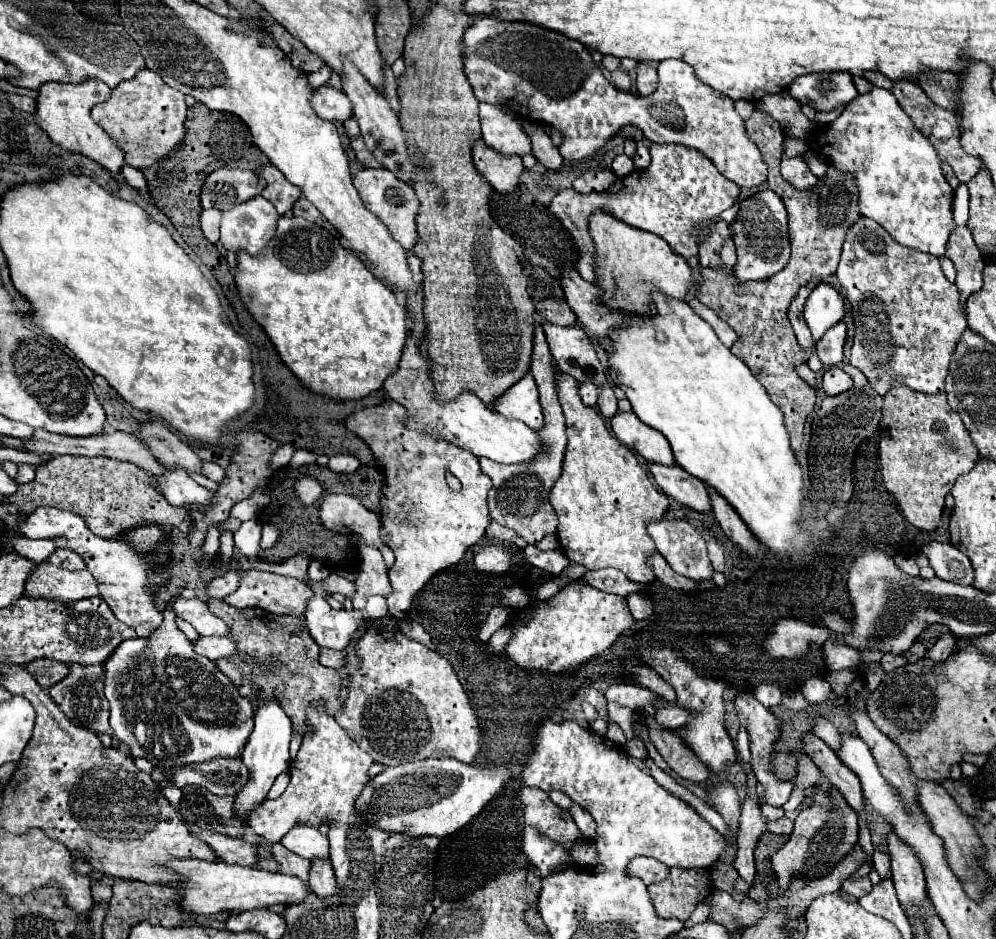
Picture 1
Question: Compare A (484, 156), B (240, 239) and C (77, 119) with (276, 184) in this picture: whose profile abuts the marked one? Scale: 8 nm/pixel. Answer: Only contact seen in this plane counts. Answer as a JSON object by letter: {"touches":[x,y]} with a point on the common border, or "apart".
{"A":"apart","B":{"touches":[271,203]},"C":"apart"}

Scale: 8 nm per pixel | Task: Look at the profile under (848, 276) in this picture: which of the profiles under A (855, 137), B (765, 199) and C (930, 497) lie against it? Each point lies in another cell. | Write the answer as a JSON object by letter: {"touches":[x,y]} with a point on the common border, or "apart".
{"A":{"touches":[897,241]},"B":"apart","C":{"touches":[912,389]}}

